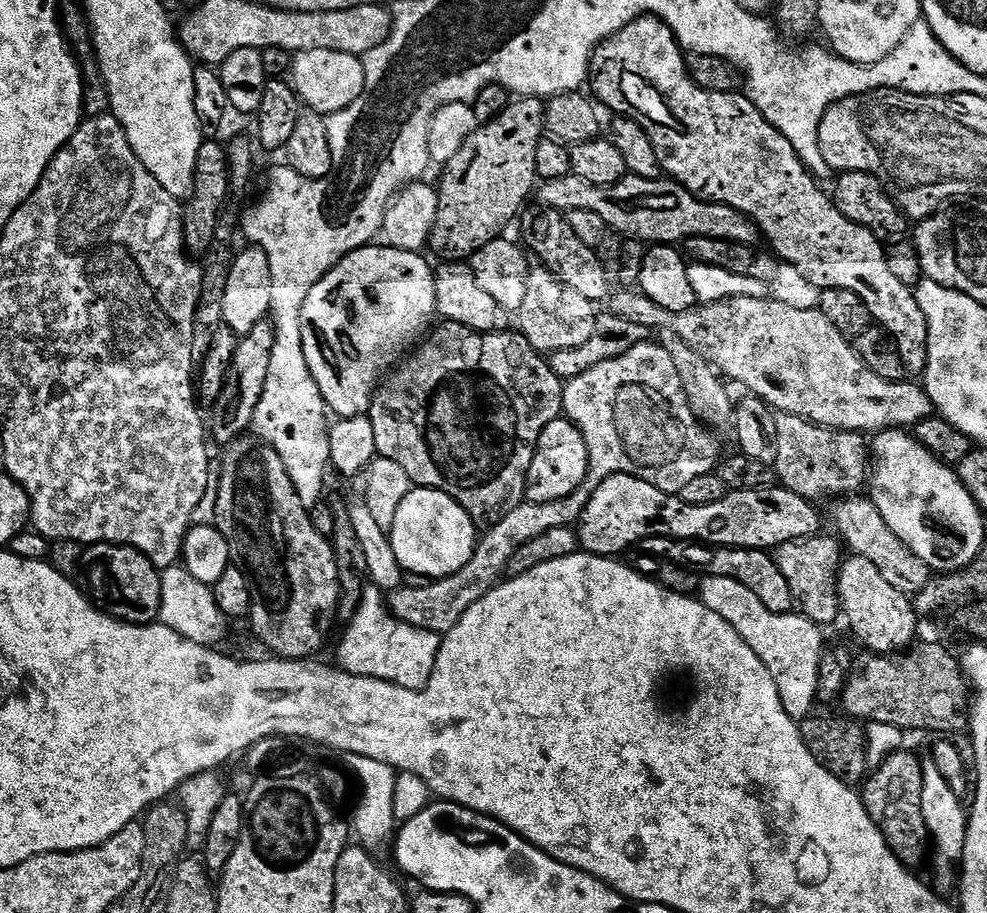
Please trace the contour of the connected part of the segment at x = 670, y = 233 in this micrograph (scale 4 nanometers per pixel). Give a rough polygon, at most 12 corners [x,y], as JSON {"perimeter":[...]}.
{"perimeter":[[671,178],[543,181],[539,203],[590,210],[624,238],[755,245],[750,217]]}

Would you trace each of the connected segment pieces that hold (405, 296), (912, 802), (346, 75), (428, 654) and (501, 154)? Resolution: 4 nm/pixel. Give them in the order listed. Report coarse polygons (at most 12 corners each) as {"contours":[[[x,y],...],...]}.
{"contours":[[[365,246],[302,306],[325,405],[368,415],[438,316],[433,265]],[[896,751],[862,785],[893,854],[919,869],[929,839],[921,757]],[[302,50],[290,83],[304,108],[327,118],[358,102],[361,57]],[[365,587],[336,648],[343,672],[415,692],[441,637]],[[538,96],[479,125],[441,171],[430,241],[467,261],[521,215],[546,136]]]}

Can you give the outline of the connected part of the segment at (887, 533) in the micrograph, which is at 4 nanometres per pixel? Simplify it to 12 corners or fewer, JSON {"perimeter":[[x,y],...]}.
{"perimeter":[[869,497],[835,504],[838,534],[885,581],[913,596],[931,569]]}

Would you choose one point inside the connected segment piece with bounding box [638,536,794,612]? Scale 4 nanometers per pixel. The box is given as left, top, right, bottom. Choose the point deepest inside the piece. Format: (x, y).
(756, 568)

